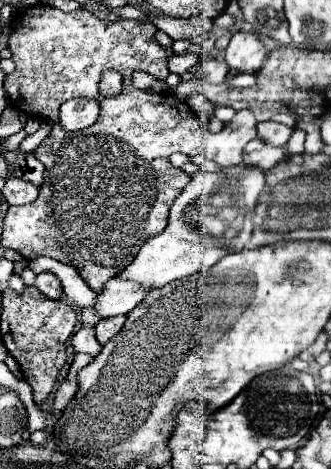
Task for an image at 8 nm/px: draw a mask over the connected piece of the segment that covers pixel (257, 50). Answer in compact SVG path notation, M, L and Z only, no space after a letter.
M237 32L225 50L225 62L237 74L257 74L265 56L267 50L253 32Z

